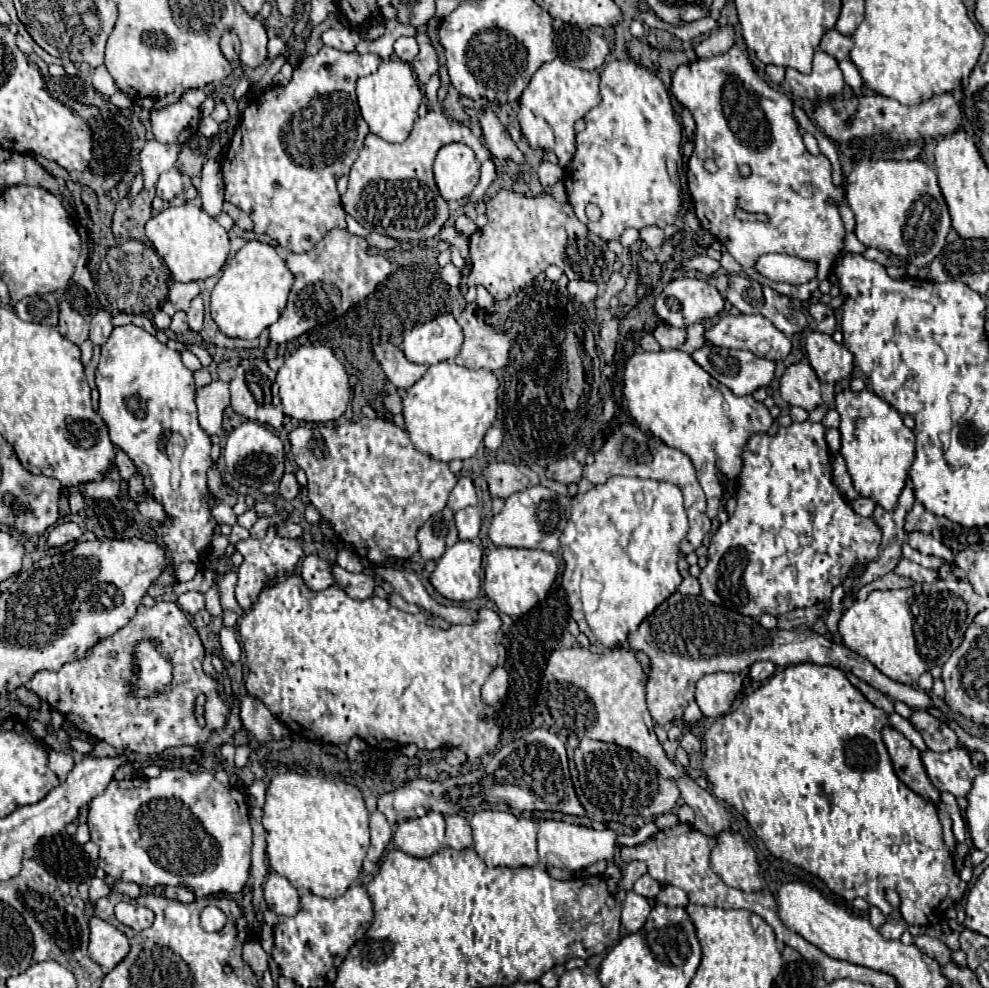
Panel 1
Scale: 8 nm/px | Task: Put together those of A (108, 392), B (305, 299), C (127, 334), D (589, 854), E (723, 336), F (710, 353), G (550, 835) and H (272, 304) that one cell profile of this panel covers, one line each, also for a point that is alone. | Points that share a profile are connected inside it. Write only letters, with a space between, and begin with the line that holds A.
A C
B
D G
E
F
H

